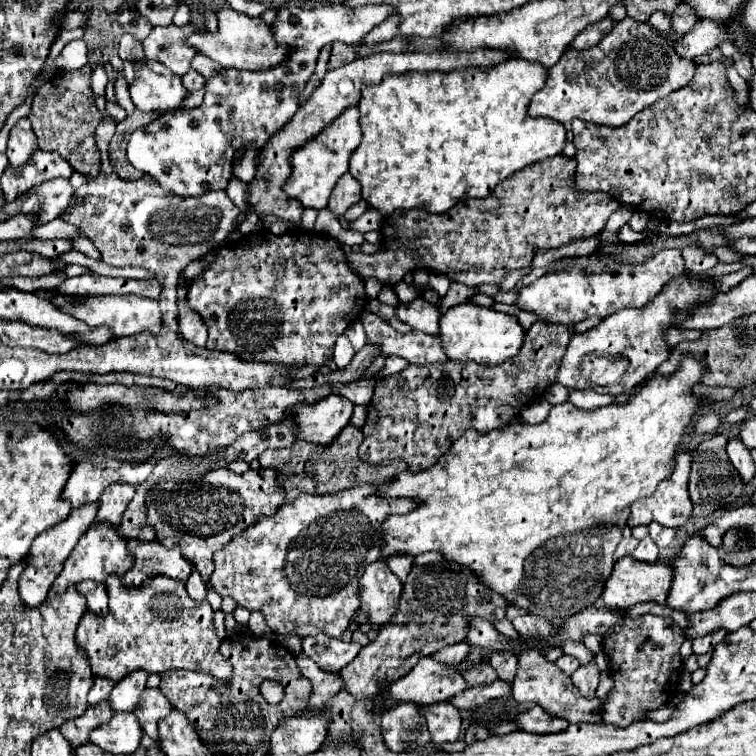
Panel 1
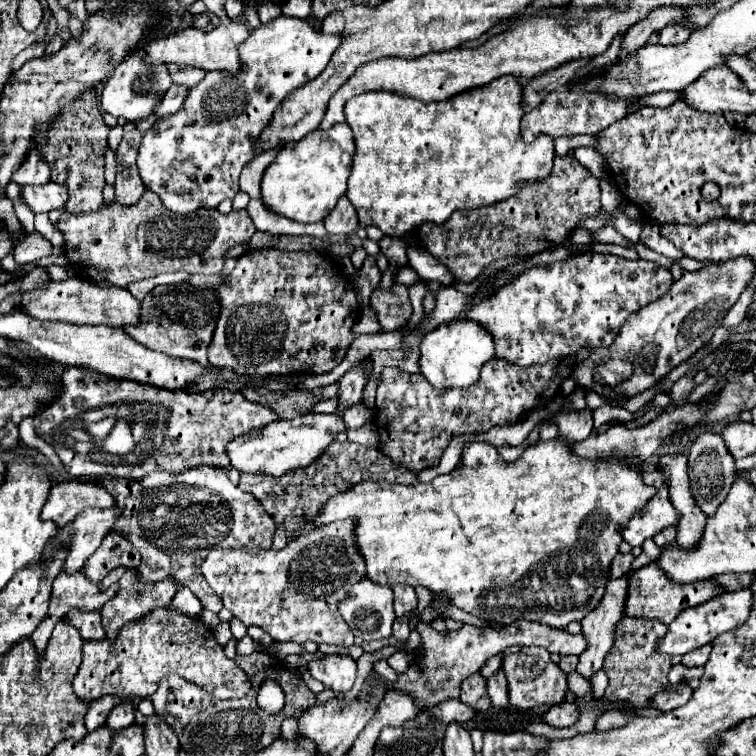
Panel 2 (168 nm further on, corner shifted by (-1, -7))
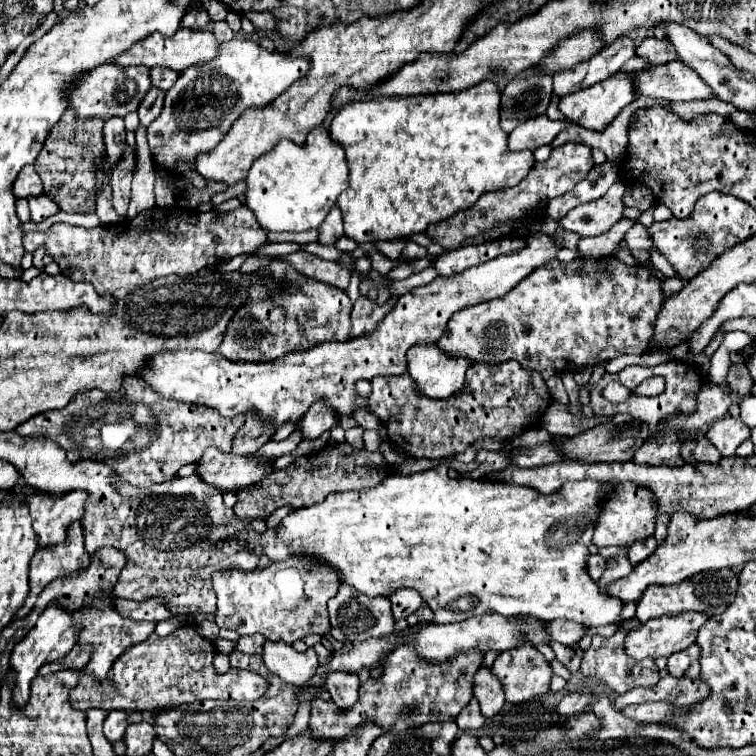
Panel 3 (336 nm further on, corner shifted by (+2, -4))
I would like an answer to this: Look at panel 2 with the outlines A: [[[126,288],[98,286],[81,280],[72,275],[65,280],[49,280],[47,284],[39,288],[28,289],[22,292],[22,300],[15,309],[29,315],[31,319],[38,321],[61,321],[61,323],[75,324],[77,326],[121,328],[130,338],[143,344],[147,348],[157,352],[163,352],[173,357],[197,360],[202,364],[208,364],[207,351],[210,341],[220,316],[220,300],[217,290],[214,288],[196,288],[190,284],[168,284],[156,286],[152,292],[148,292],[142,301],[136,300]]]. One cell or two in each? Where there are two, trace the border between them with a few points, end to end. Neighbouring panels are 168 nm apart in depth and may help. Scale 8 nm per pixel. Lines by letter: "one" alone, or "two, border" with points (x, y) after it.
A: two, border (140, 301), (137, 323), (129, 324), (122, 328)

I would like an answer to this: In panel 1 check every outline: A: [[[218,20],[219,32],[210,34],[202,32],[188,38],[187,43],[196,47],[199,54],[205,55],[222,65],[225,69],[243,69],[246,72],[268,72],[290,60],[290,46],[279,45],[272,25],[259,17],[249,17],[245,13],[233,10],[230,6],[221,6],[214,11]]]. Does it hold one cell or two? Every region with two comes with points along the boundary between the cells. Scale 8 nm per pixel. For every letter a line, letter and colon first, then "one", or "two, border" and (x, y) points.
A: one

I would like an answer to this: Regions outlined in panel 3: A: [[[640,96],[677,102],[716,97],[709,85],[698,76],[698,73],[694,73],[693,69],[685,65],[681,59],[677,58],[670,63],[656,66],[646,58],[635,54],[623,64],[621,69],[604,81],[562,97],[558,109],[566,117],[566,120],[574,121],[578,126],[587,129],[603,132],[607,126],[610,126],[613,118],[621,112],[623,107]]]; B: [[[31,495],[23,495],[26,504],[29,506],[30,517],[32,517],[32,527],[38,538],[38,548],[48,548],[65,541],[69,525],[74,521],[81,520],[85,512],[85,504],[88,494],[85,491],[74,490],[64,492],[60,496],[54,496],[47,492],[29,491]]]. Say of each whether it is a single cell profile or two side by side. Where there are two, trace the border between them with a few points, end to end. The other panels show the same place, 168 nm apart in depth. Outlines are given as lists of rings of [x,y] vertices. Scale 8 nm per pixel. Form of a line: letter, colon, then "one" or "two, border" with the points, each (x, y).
A: two, border (656, 67), (643, 69), (635, 76), (633, 83), (636, 97)
B: one

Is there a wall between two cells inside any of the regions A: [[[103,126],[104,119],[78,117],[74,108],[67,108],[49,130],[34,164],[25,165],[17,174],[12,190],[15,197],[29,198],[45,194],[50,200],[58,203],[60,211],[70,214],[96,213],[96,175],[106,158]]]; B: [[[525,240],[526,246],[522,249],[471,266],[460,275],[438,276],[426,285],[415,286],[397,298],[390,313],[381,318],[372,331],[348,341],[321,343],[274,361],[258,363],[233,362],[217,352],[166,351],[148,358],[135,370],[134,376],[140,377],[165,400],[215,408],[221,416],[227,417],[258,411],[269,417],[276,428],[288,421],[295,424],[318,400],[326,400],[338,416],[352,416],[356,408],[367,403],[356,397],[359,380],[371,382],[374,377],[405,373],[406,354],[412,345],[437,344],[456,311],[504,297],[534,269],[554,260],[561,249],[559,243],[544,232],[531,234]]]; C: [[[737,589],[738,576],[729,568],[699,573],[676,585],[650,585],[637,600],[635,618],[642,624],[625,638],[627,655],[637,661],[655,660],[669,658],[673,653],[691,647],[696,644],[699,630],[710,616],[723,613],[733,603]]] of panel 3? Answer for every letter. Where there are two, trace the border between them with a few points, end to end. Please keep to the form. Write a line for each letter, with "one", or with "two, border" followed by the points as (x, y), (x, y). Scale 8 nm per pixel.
A: two, border (34, 164), (34, 171), (40, 178), (44, 193)
B: one
C: two, border (709, 616), (702, 611), (681, 611), (674, 615), (668, 614), (653, 617), (642, 624)

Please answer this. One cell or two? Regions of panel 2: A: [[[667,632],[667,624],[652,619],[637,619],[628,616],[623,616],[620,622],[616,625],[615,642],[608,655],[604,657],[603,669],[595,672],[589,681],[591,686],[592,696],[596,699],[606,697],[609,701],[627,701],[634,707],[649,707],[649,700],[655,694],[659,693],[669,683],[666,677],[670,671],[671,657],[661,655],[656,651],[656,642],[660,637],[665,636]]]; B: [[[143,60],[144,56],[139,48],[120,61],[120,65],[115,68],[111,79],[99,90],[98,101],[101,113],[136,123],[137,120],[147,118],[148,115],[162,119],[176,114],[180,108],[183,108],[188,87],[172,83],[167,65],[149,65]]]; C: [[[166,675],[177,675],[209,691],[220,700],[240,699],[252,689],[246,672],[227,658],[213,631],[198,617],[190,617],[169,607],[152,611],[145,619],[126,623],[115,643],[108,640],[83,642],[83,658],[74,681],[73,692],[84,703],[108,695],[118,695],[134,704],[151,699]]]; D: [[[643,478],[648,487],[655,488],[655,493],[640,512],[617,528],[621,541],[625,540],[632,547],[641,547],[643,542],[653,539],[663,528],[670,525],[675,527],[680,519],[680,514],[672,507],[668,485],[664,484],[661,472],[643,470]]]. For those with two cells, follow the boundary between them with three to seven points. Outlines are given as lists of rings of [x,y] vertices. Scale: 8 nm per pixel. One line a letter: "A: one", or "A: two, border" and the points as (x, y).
A: two, border (603, 669), (608, 680), (604, 691), (605, 695)
B: two, border (173, 83), (160, 96), (159, 102), (152, 109), (153, 114)
C: one
D: one

